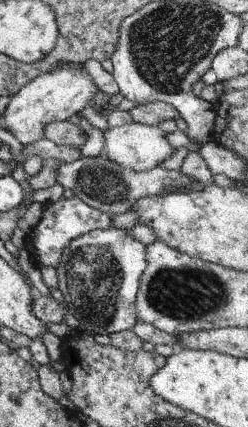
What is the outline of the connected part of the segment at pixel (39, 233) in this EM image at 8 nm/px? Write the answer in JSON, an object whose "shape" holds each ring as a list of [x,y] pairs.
{"shape":[[[62,196],[56,202],[44,204],[45,208],[32,234],[28,236],[28,243],[34,245],[38,253],[32,257],[41,267],[56,267],[67,245],[77,237],[93,229],[108,229],[112,225],[112,217],[108,212],[97,210],[84,203],[79,197],[66,198]]]}

